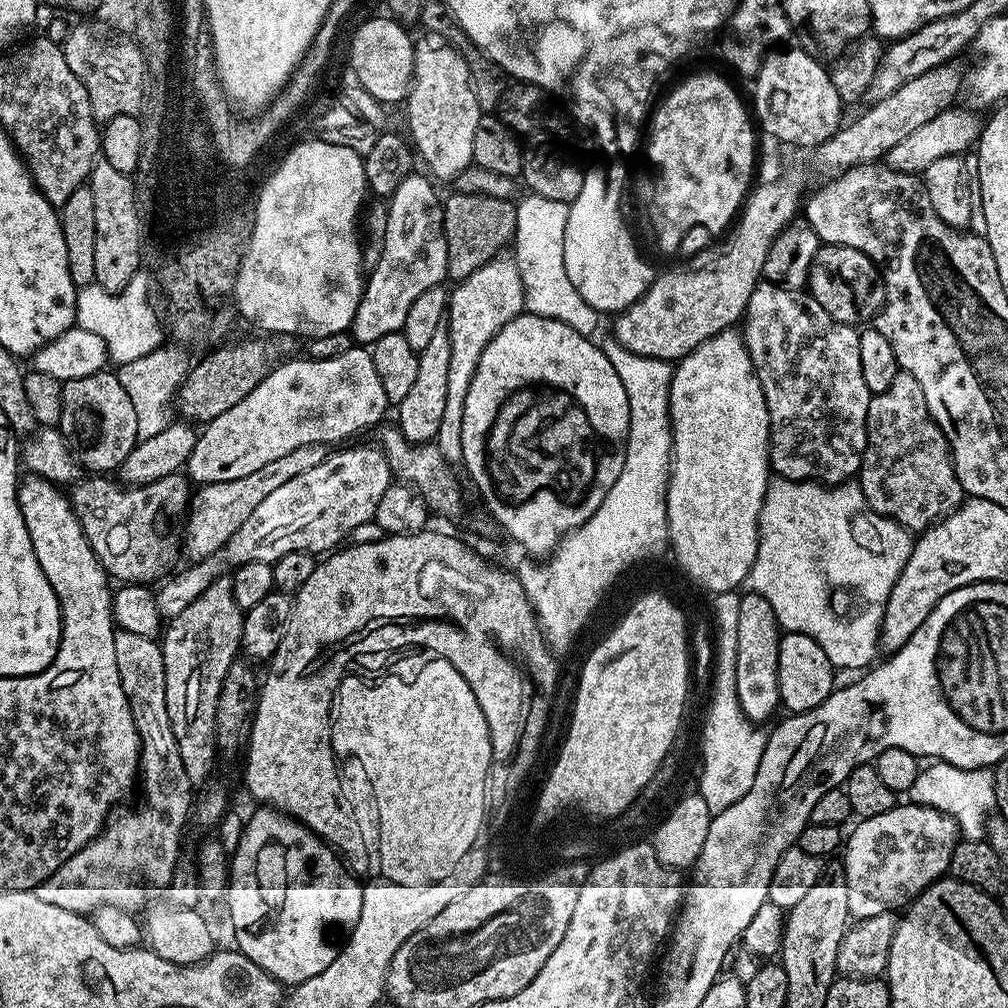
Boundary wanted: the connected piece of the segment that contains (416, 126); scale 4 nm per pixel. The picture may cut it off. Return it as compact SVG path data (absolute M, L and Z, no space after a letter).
M428 32L421 40L419 38L415 41L412 84L406 99L407 106L407 135L415 155L421 161L424 159L425 166L429 168L427 171L437 181L455 181L472 164L474 130L478 127L482 113L472 89L466 58L462 58L462 54L458 54L458 50L454 50L454 46L441 33Z

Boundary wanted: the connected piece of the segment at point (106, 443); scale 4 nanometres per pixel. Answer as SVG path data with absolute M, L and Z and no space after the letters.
M101 370L90 374L86 378L74 378L73 380L63 381L62 384L62 414L58 429L63 438L67 440L68 447L71 448L73 455L83 465L85 469L93 468L96 474L112 474L120 467L120 463L134 450L136 445L137 415L134 414L133 405L129 395L122 388L122 383L115 371Z

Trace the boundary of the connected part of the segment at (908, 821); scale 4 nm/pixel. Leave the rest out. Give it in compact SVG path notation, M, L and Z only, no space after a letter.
M900 802L896 807L886 810L886 814L874 814L874 818L860 820L857 825L849 836L847 833L846 843L842 848L849 917L861 921L874 914L903 909L948 872L950 858L958 842L958 829L946 814L921 804Z

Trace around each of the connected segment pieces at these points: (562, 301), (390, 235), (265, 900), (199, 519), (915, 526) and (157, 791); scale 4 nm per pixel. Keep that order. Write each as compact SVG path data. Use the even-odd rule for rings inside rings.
M531 194L525 195L524 201L516 204L516 239L514 241L514 259L524 287L524 307L531 315L541 318L554 318L566 322L578 334L591 337L592 331L602 320L601 313L595 312L574 290L570 277L566 275L564 257L564 239L568 221L566 202L554 202L554 198L542 198Z
M408 175L387 197L388 217L382 254L367 273L364 293L350 329L357 345L370 346L382 338L382 334L401 331L406 322L406 313L418 299L418 294L430 290L435 284L445 283L448 259L444 206L442 196L436 193L437 185L427 175L424 176Z
M267 806L257 807L257 812L248 820L248 825L244 828L244 833L240 836L240 841L236 844L236 853L230 856L230 875L228 877L228 886L226 897L228 896L228 916L232 919L232 928L236 931L235 947L246 954L266 974L270 974L284 986L295 986L314 978L314 974L322 974L330 962L334 962L336 953L342 947L342 941L346 933L358 922L358 914L362 914L362 894L364 893L364 884L346 867L345 861L341 859L335 848L332 848L320 837L316 836L305 826L293 820L287 812L281 812L277 809Z
M325 445L302 446L297 450L292 450L285 457L278 458L277 461L270 462L269 465L262 466L261 469L254 470L251 474L246 474L243 478L199 487L189 503L184 520L184 523L186 522L184 536L182 532L182 550L183 553L185 550L189 557L188 560L192 562L202 560L220 549L242 526L242 522L246 522L247 518L254 514L255 507L271 491L278 490L283 483L297 477L298 474L312 470L327 455L328 450Z
M900 371L887 390L868 403L868 441L858 483L869 508L898 522L913 534L940 523L966 499L958 482L942 430L926 406L926 394L914 374Z
M117 631L114 638L114 658L118 658L118 670L122 678L122 690L128 695L128 705L132 711L132 717L136 723L136 733L140 736L140 766L138 769L138 780L142 785L144 783L144 805L141 808L124 808L120 806L109 815L107 826L100 829L94 839L91 840L82 850L78 850L78 854L74 854L62 866L58 866L58 870L54 870L54 874L50 874L50 878L46 878L40 885L34 889L36 896L42 898L42 902L50 902L53 906L62 906L62 910L70 910L71 912L79 912L81 914L91 914L97 908L104 908L107 904L113 904L119 908L129 910L143 909L146 904L144 900L144 880L152 888L167 889L170 878L176 869L177 860L181 859L180 852L180 835L184 832L184 823L190 820L190 813L194 808L194 786L186 778L186 766L182 766L182 754L178 754L178 742L174 738L174 730L170 726L170 714L166 710L166 678L164 677L164 649L151 636L139 636L138 634L130 634L129 632Z

